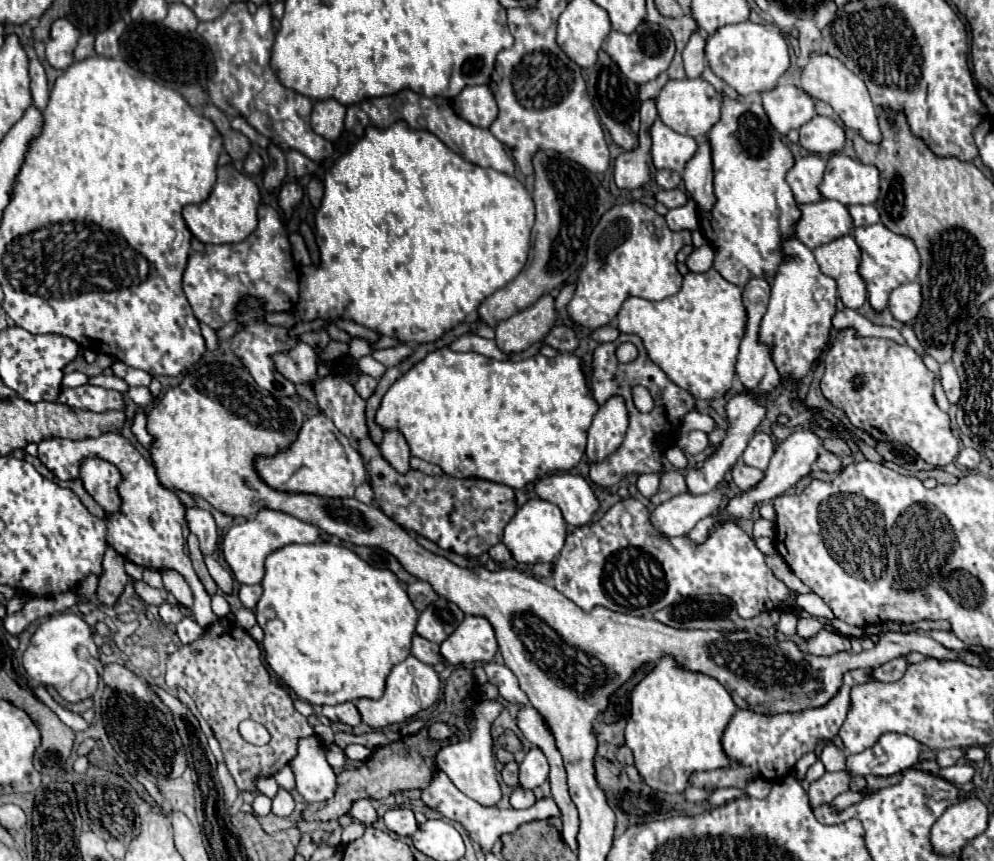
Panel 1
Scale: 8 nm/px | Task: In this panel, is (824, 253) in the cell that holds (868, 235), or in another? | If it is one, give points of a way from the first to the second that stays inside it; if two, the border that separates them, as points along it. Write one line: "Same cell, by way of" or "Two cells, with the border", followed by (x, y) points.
Two cells, with the border (852, 233), (861, 249), (859, 272), (867, 283), (868, 299)

